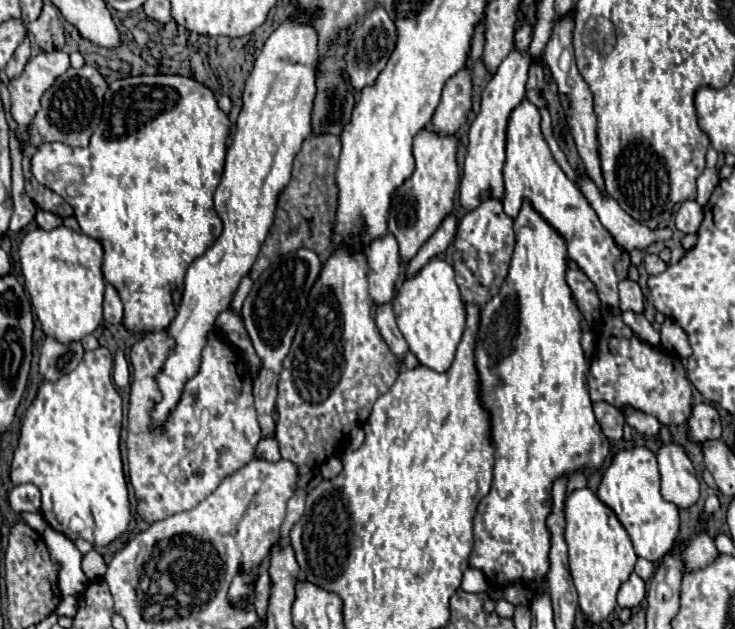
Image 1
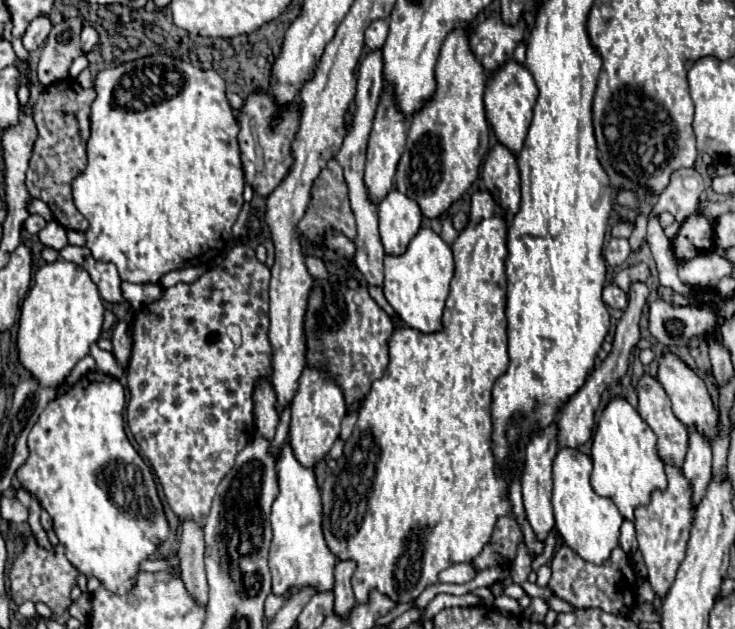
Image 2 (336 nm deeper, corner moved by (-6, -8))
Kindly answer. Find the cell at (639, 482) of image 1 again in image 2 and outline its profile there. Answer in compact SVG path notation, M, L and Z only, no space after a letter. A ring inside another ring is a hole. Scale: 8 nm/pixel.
M612 396L606 408L600 414L600 420L594 428L592 436L592 488L614 500L620 514L632 520L632 512L636 504L648 504L648 496L652 488L664 488L664 462L656 452L656 434L652 428L640 418L638 410L628 404L628 400L620 396Z

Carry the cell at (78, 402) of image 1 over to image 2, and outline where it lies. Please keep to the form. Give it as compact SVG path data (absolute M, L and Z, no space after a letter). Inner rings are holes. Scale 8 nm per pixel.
M104 372L86 374L66 394L54 398L44 408L28 434L28 460L16 470L16 478L22 488L36 496L42 508L52 516L54 532L66 548L66 558L76 564L86 578L96 576L102 586L114 594L130 592L134 588L140 564L170 538L170 524L166 520L150 466L126 438L122 410L122 384Z

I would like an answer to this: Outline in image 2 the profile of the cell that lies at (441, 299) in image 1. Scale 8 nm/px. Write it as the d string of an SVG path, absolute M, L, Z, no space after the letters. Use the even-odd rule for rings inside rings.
M420 228L404 254L384 256L384 296L404 324L420 332L436 332L440 330L440 316L450 292L452 274L454 262L450 246L430 228Z

